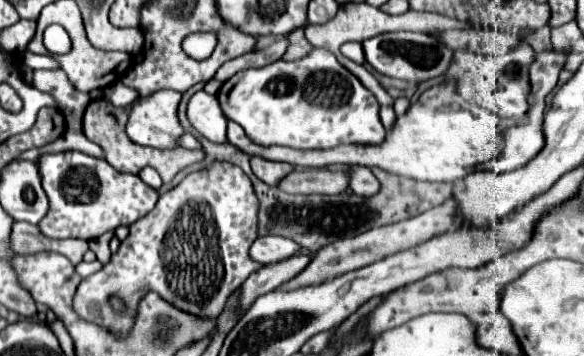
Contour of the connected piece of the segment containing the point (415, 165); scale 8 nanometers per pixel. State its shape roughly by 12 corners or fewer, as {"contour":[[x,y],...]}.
{"contour":[[427,89],[381,145],[305,151],[253,145],[293,167],[375,165],[417,181],[461,181],[477,165],[515,171],[544,146],[529,123]]}

